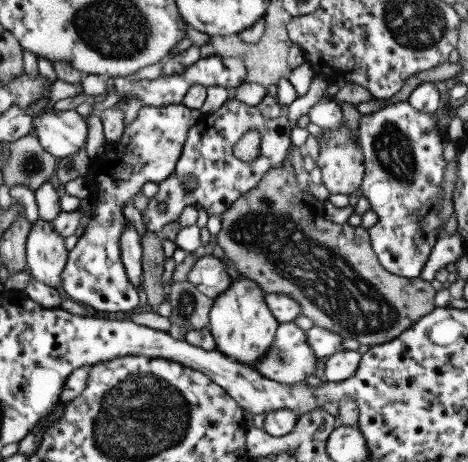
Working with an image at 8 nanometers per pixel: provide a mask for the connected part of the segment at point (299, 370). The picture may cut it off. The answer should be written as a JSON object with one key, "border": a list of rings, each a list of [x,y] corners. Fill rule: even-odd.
{"border":[[[294,321],[279,323],[278,329],[272,341],[272,347],[266,351],[262,363],[254,365],[254,370],[258,370],[262,376],[272,378],[283,384],[297,384],[306,381],[308,375],[318,375],[321,372],[322,360],[314,355],[306,341],[306,331],[300,329]]]}

